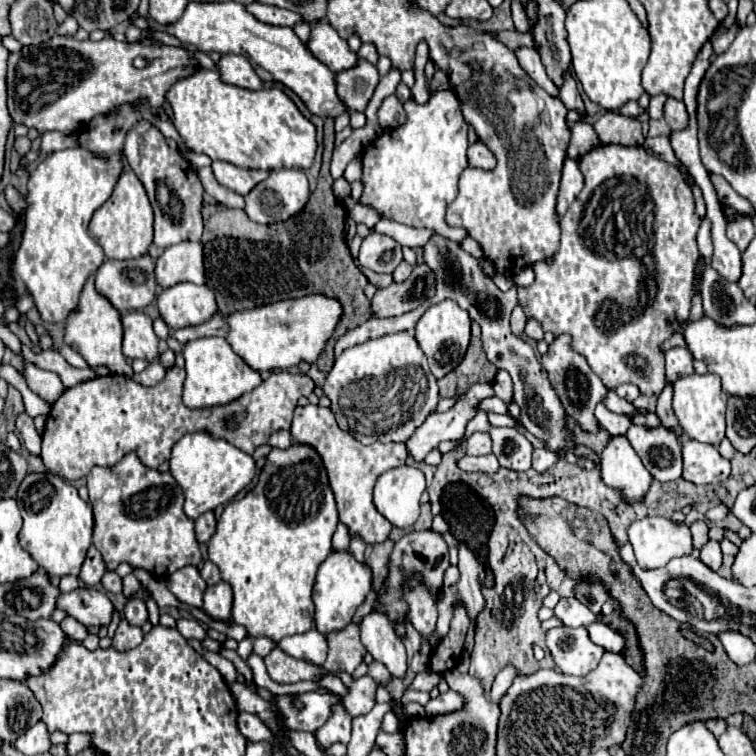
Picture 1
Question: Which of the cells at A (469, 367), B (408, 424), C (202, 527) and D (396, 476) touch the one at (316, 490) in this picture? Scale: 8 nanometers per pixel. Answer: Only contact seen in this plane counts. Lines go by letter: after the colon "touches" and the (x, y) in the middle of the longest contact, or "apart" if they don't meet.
A: apart
B: apart
C: touches (213, 533)
D: apart

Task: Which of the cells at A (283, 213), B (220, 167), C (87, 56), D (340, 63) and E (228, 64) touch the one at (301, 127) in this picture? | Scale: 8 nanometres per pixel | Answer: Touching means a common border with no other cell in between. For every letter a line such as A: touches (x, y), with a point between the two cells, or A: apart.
A: touches (287, 168)
B: touches (240, 167)
C: touches (170, 88)
D: apart
E: touches (237, 85)

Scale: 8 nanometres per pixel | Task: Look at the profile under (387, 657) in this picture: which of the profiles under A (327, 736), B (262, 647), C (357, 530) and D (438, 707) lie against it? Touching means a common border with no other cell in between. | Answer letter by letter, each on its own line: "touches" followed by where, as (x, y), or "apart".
A: apart
B: apart
C: apart
D: apart

